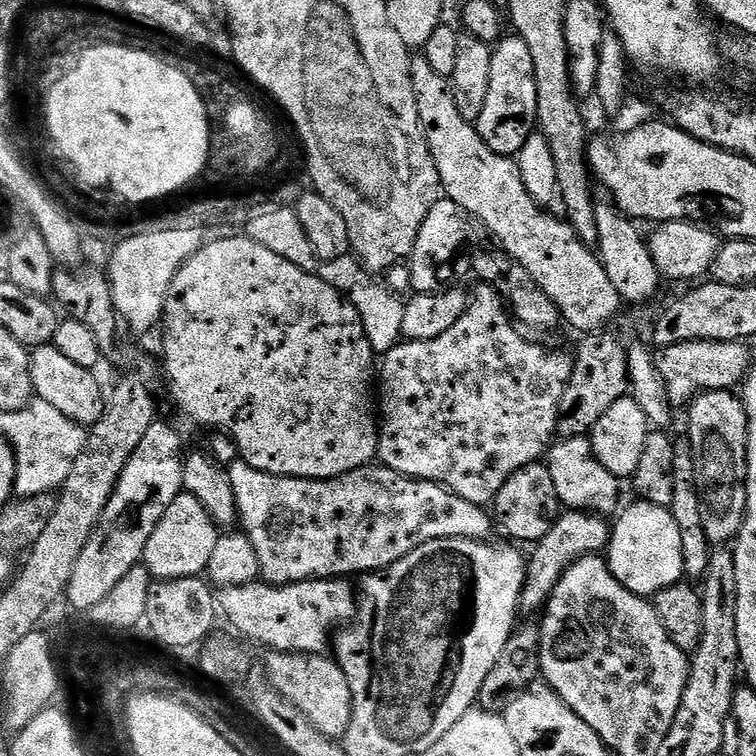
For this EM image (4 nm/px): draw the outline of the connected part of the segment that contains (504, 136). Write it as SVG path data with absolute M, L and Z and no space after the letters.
M515 34L505 35L492 49L492 61L490 62L490 86L487 87L486 103L483 104L482 114L478 114L475 126L482 142L494 150L494 154L515 157L526 146L526 138L537 131L538 125L538 82L534 82L534 62L530 59L530 49L526 42Z

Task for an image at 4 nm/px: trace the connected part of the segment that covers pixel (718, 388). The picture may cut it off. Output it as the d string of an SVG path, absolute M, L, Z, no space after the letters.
M695 340L659 349L655 353L658 374L662 374L662 382L666 384L672 405L687 406L701 392L727 392L735 389L754 364L748 347L747 343L739 340Z

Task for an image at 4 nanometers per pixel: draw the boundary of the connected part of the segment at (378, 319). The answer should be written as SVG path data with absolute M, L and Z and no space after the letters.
M351 255L342 258L323 261L318 268L320 279L343 293L358 310L360 321L366 330L367 340L375 355L383 356L390 349L396 347L401 341L402 314L404 313L403 301L397 300L380 284L360 262Z

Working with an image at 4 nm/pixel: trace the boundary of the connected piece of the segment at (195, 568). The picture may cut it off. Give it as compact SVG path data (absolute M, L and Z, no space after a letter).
M181 491L174 502L166 506L166 514L162 514L158 526L154 526L154 534L150 534L150 542L146 542L143 567L156 580L200 576L207 573L210 557L220 535L217 524L210 514L206 514L206 506L202 506L202 502L198 502L198 498L189 492Z

